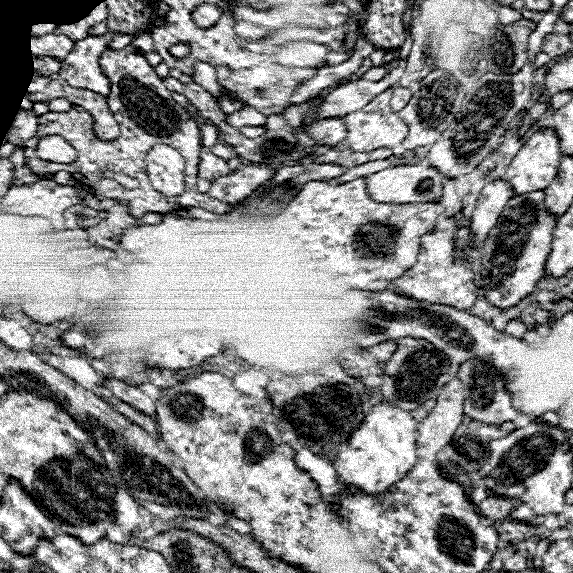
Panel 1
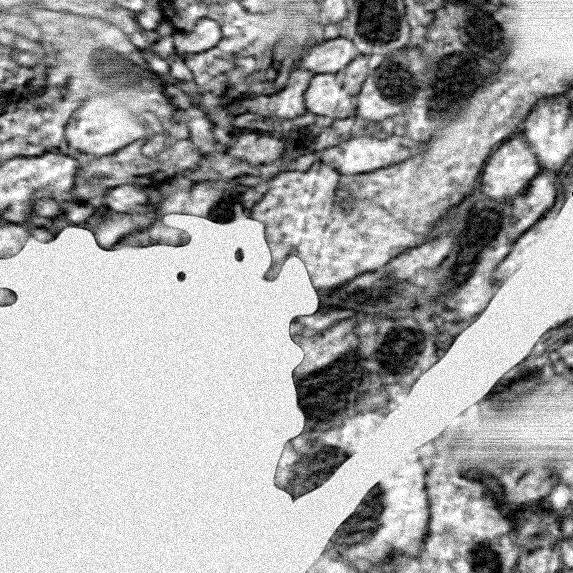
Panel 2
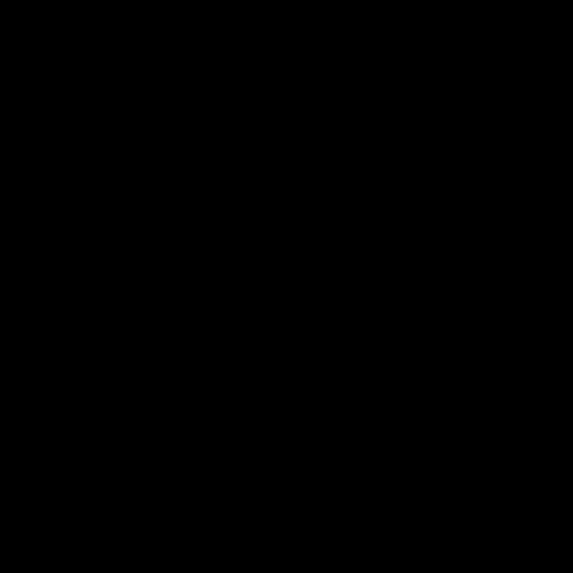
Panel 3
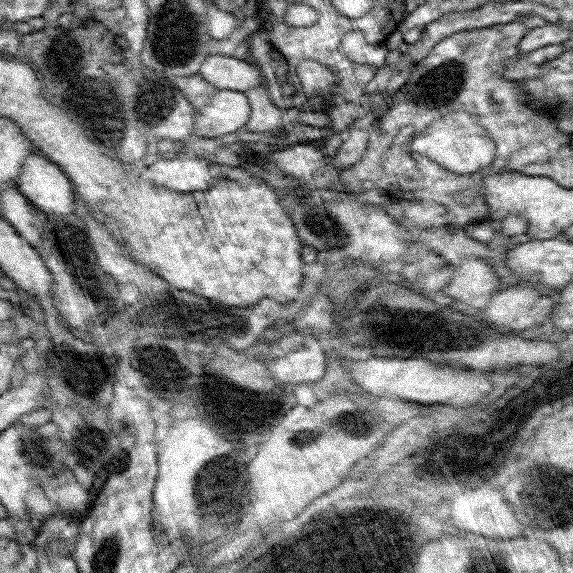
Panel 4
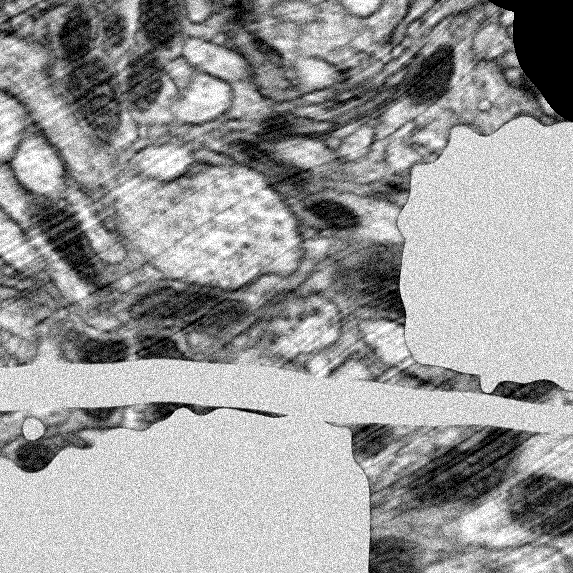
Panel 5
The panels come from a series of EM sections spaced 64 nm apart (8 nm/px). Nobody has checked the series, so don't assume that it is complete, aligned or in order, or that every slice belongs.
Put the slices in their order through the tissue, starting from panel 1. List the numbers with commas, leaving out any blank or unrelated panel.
1, 5, 4, 2

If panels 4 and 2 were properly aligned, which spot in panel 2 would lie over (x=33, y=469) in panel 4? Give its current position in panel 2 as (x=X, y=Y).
(x=561, y=471)

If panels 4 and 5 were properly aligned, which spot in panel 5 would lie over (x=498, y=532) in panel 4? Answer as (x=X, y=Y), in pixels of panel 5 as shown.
(x=504, y=541)

